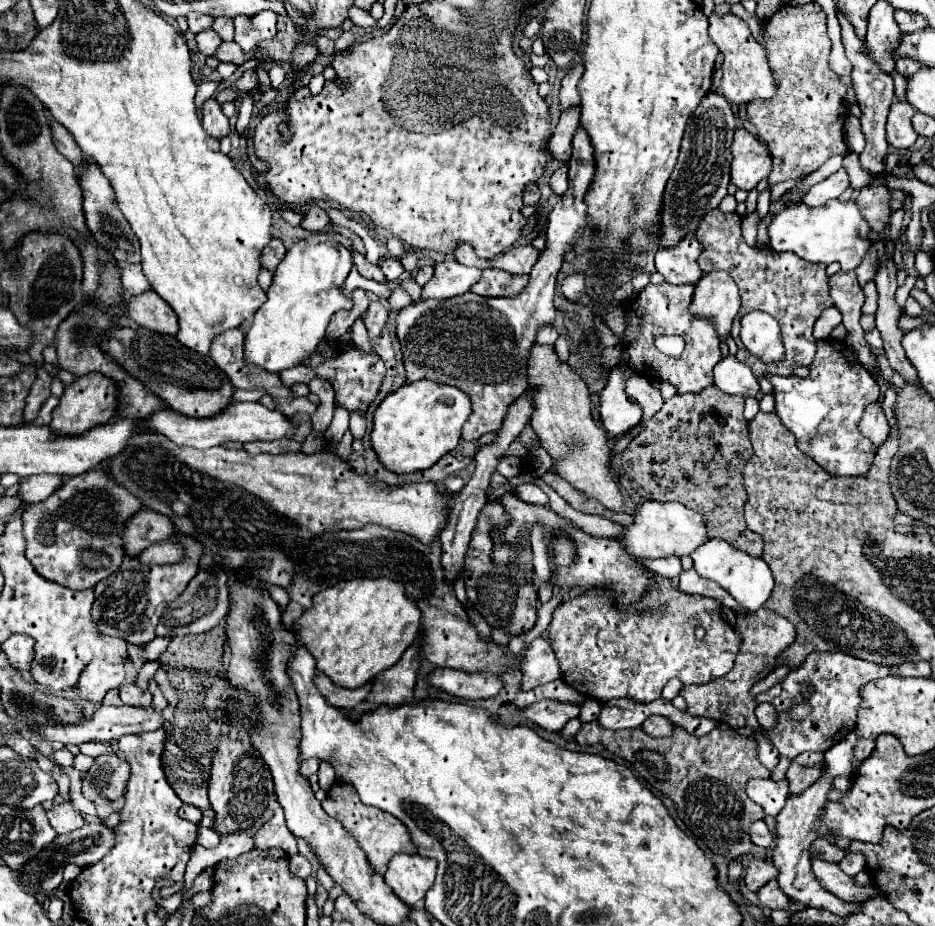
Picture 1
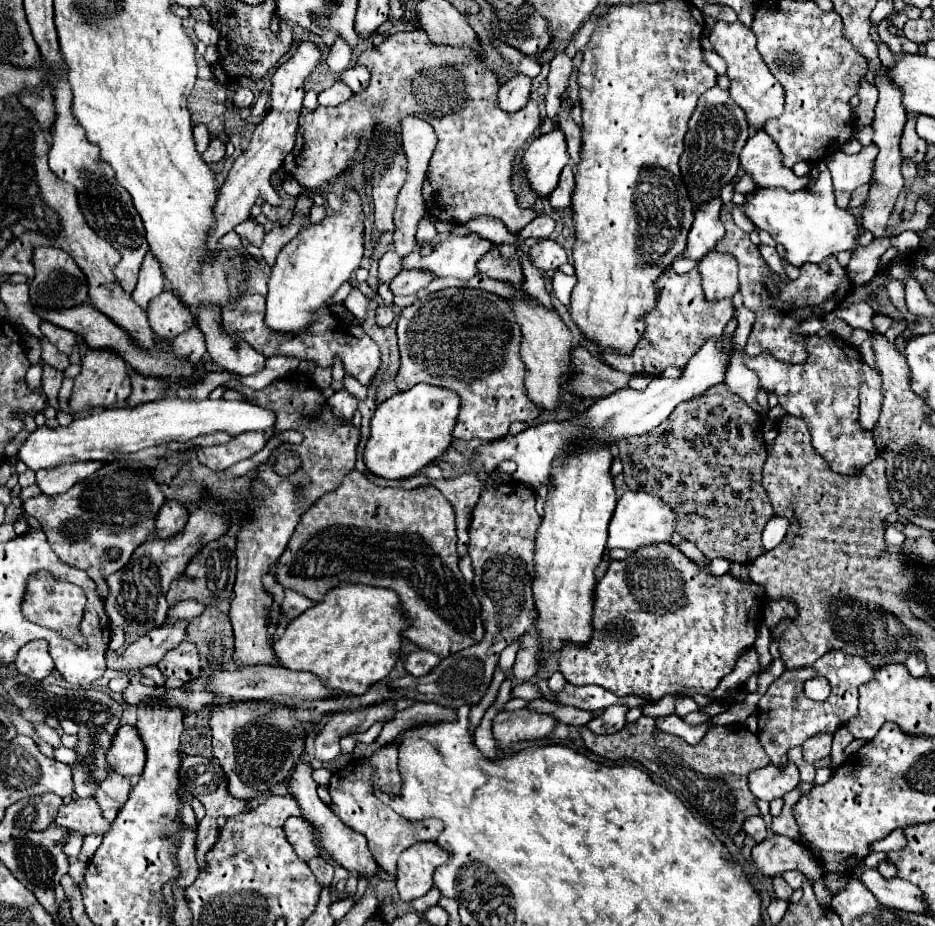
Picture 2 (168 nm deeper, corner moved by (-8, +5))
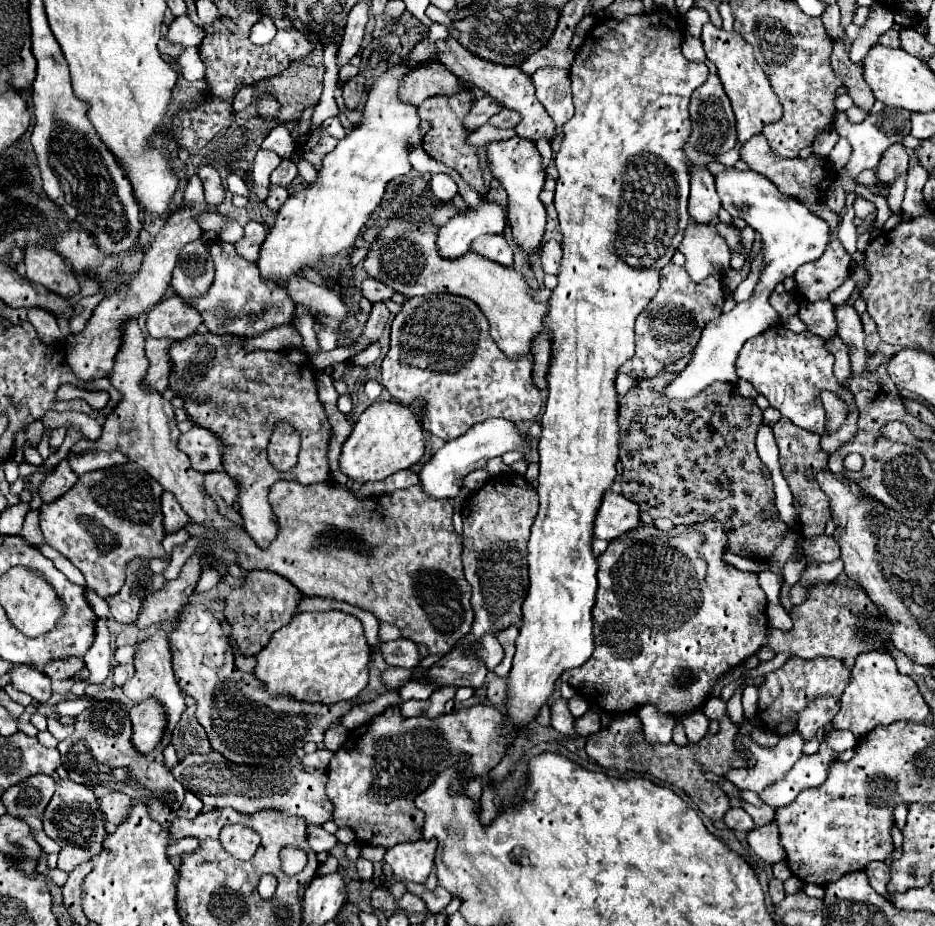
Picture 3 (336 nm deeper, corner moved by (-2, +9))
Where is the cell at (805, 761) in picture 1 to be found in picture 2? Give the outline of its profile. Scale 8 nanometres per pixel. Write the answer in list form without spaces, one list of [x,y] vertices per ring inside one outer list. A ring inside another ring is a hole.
[[[816,734],[816,736],[808,738],[808,742],[804,742],[804,746],[802,746],[804,760],[814,764],[816,760],[830,754],[830,746],[832,746],[832,734]]]

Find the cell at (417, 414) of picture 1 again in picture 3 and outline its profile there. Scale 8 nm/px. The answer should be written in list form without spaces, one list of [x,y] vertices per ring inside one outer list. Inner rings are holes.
[[[374,402],[358,418],[352,434],[342,446],[340,468],[350,480],[374,482],[384,480],[404,468],[414,466],[426,448],[426,436],[422,428],[422,408],[414,408],[402,402]]]

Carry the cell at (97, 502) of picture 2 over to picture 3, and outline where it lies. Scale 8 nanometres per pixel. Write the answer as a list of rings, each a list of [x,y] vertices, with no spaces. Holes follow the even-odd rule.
[[[136,462],[94,470],[80,476],[64,496],[40,506],[40,530],[44,540],[84,574],[90,590],[110,598],[122,588],[126,562],[136,556],[164,556],[160,496],[162,486]]]

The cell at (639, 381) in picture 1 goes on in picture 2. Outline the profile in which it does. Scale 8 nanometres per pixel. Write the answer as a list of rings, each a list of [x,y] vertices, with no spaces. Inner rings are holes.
[[[582,344],[572,348],[572,382],[568,388],[584,398],[602,398],[624,388],[630,376],[610,368],[598,356],[590,354]]]

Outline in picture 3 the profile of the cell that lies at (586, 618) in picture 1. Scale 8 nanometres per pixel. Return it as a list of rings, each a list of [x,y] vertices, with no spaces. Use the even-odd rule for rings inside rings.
[[[704,522],[704,524],[694,524],[694,526],[676,526],[672,530],[672,534],[662,532],[656,526],[640,526],[638,530],[634,530],[634,536],[626,536],[626,538],[618,538],[618,540],[610,542],[606,552],[602,556],[598,556],[598,592],[596,592],[596,604],[594,604],[594,644],[596,644],[594,654],[584,666],[566,670],[560,676],[562,682],[568,682],[584,698],[588,698],[590,702],[598,704],[600,708],[604,708],[612,714],[630,712],[632,708],[642,706],[642,704],[654,704],[660,708],[660,712],[666,712],[666,714],[686,714],[686,712],[700,708],[708,700],[708,694],[710,694],[718,674],[720,676],[726,674],[734,666],[742,664],[748,656],[756,654],[762,646],[766,646],[768,622],[766,622],[764,610],[766,610],[768,602],[766,602],[764,590],[760,588],[756,574],[742,572],[722,560],[724,544],[726,544],[726,534],[714,522]]]

